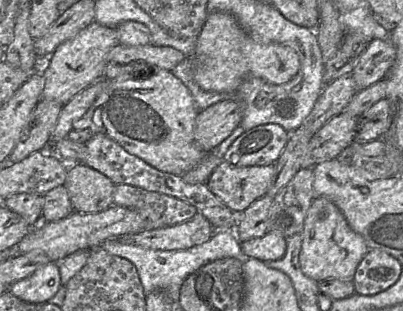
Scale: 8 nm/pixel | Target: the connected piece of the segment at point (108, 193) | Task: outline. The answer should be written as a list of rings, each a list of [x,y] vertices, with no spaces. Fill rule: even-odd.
[[[83,164],[69,165],[64,186],[74,211],[98,213],[113,203],[115,184],[102,173]]]

